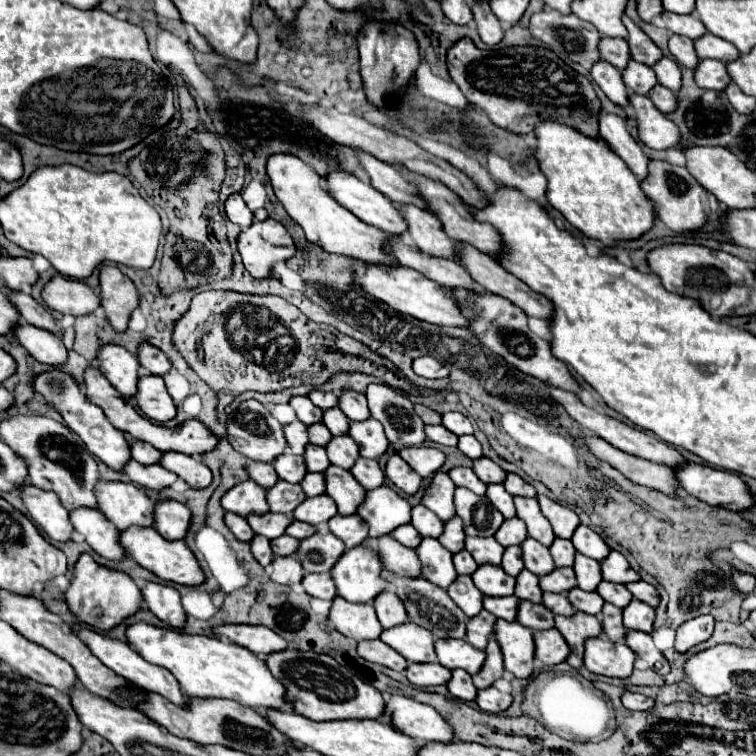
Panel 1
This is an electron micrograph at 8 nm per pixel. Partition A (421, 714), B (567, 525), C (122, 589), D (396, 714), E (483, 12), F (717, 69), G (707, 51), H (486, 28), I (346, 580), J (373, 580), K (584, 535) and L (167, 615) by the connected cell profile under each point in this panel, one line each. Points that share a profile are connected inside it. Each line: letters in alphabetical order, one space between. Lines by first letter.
A D
B
C
E H
F
G
I J
K
L

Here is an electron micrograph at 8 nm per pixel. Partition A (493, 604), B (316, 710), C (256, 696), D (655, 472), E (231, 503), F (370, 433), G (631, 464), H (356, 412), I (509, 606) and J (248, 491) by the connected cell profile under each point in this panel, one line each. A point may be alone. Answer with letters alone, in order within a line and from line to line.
A I
B
C
D G
E J
F
H

